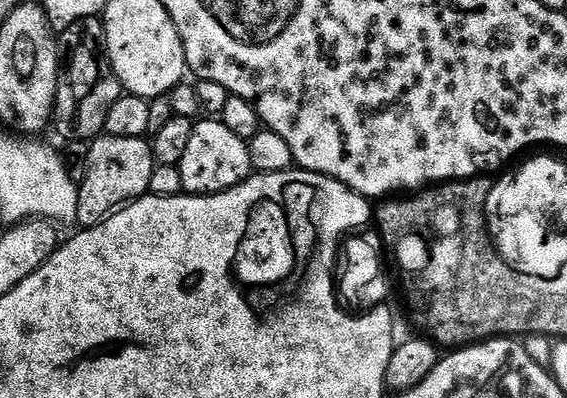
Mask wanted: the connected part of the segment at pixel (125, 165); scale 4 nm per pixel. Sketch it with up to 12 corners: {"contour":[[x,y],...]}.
{"contour":[[147,138],[91,140],[75,222],[87,229],[148,194]]}

